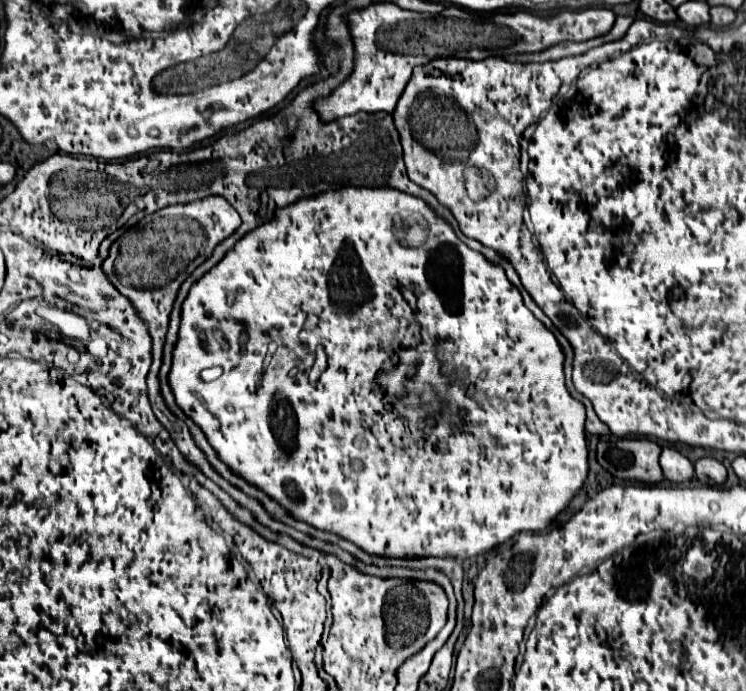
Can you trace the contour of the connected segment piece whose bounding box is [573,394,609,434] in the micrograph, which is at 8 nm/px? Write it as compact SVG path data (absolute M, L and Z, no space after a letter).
M579 394L579 396L573 396L575 400L579 400L583 406L585 406L585 410L587 410L587 422L585 422L585 430L589 432L589 434L609 434L609 428L597 418L597 414L593 412L593 406L591 406L591 402L583 396L583 394Z

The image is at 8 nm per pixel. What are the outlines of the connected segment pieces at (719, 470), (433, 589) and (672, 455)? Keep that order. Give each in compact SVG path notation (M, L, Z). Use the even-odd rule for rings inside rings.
M701 458L695 462L695 476L705 486L719 486L727 478L727 470L715 458Z
M341 562L341 578L339 578L339 570L333 570L333 576L337 578L337 590L331 590L331 612L335 612L333 616L333 624L335 628L329 630L327 636L331 638L353 638L357 650L363 652L365 660L369 662L369 668L385 668L389 672L397 672L397 668L415 652L419 652L429 640L433 640L439 630L443 628L443 624L447 622L447 596L445 590L435 584L435 582L425 582L425 580L407 580L407 578L377 578L377 576L367 576L359 570L355 570L353 566L345 566ZM393 596L391 604L385 604L385 598ZM385 616L393 616L393 646L387 642L387 632L385 632L385 624L383 618Z
M663 448L659 464L665 478L671 482L687 482L693 478L693 464L675 448Z

